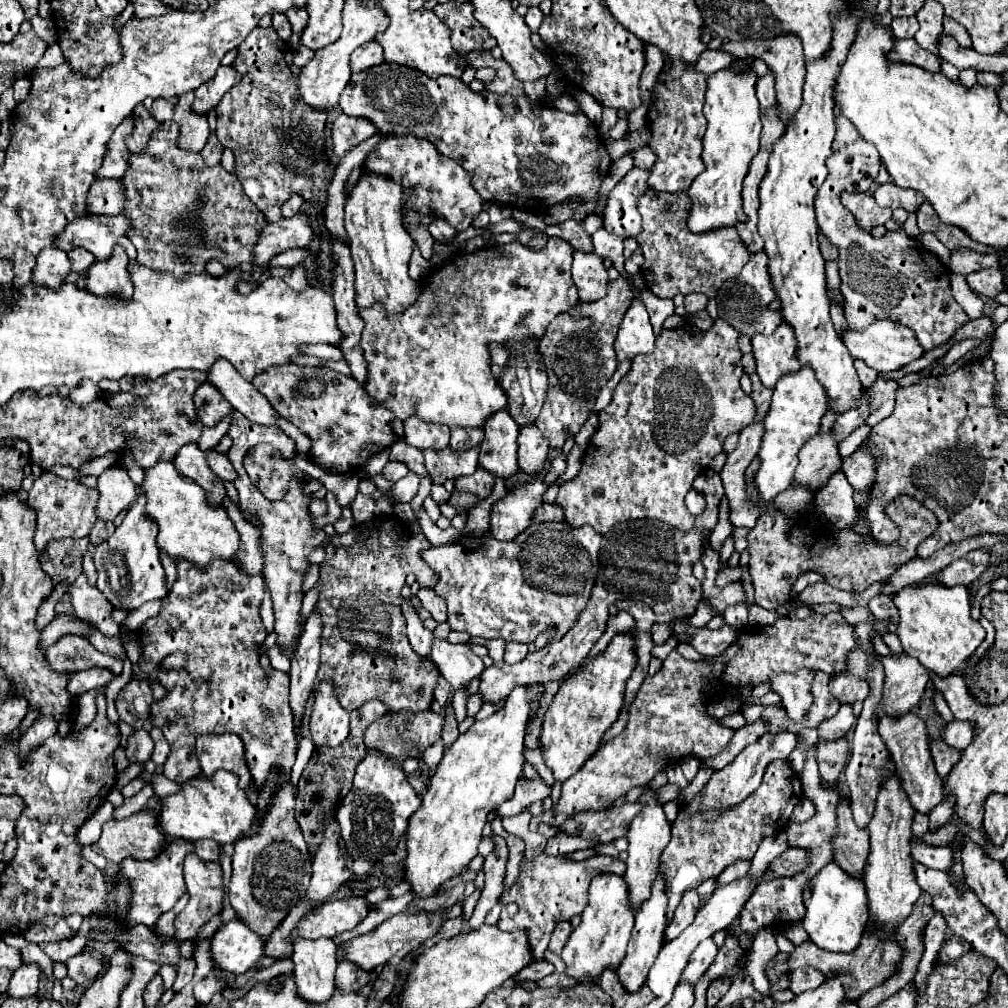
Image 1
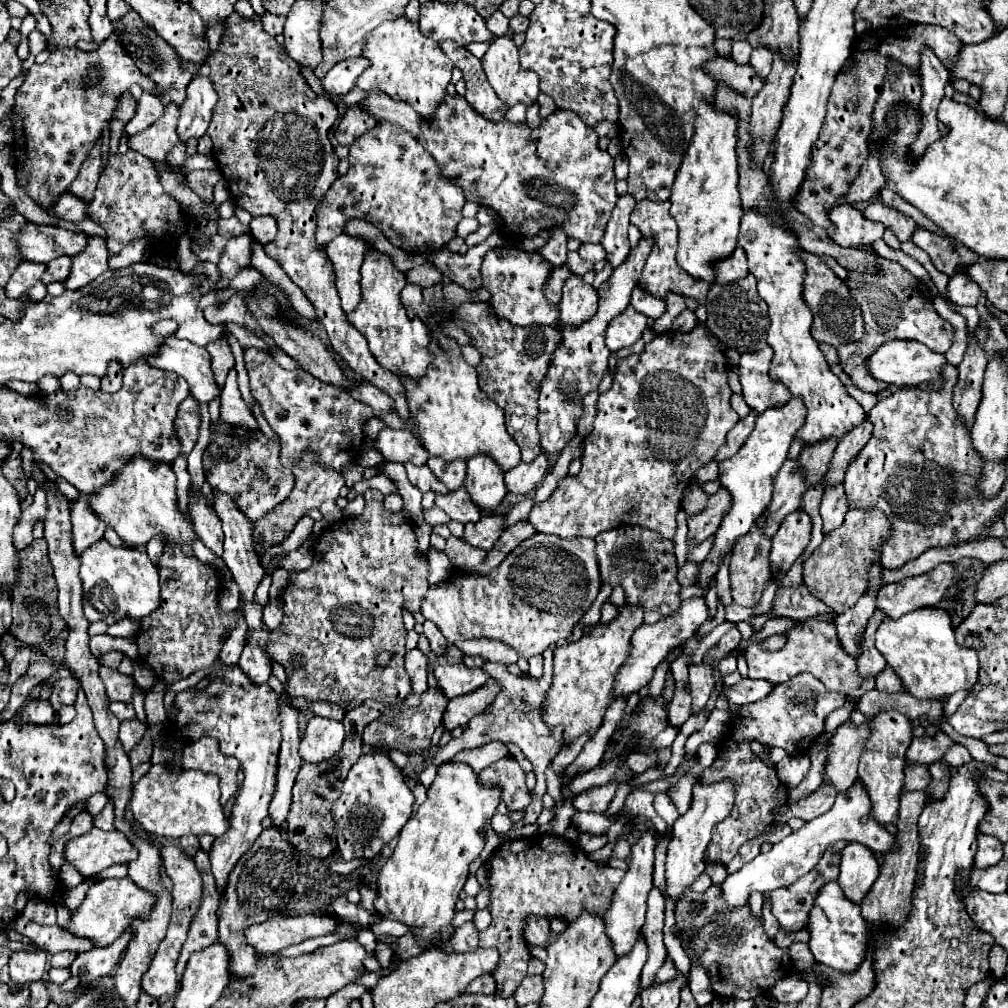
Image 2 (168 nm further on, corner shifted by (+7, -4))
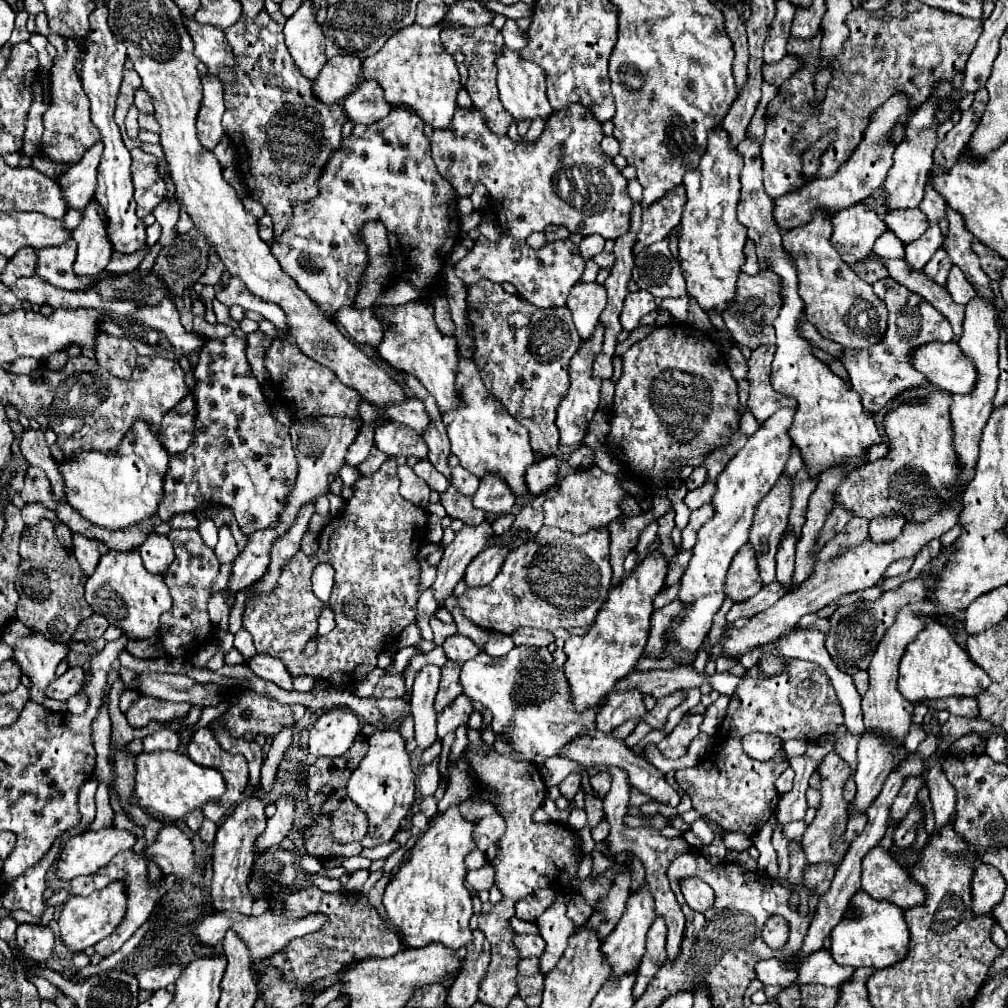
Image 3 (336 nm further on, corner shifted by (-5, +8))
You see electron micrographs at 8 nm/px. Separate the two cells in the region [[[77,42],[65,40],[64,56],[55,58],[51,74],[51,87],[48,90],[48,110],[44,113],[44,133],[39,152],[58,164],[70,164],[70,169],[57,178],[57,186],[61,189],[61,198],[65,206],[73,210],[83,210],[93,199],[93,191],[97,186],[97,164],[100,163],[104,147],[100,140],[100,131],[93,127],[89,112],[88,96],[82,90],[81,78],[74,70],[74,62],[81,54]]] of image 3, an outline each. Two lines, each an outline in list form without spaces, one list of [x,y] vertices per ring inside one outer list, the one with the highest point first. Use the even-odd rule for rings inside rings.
[[[73,39],[65,40],[64,56],[55,58],[51,74],[51,87],[48,90],[48,110],[44,113],[44,133],[39,152],[46,155],[58,164],[76,164],[89,147],[100,140],[100,131],[93,127],[91,112],[89,112],[88,96],[82,90],[81,78],[74,70],[74,62],[81,54],[77,42]]]
[[[101,141],[89,147],[80,161],[57,178],[57,186],[61,189],[61,198],[65,206],[73,210],[83,210],[93,199],[93,191],[97,186],[97,164],[100,163],[104,147]]]

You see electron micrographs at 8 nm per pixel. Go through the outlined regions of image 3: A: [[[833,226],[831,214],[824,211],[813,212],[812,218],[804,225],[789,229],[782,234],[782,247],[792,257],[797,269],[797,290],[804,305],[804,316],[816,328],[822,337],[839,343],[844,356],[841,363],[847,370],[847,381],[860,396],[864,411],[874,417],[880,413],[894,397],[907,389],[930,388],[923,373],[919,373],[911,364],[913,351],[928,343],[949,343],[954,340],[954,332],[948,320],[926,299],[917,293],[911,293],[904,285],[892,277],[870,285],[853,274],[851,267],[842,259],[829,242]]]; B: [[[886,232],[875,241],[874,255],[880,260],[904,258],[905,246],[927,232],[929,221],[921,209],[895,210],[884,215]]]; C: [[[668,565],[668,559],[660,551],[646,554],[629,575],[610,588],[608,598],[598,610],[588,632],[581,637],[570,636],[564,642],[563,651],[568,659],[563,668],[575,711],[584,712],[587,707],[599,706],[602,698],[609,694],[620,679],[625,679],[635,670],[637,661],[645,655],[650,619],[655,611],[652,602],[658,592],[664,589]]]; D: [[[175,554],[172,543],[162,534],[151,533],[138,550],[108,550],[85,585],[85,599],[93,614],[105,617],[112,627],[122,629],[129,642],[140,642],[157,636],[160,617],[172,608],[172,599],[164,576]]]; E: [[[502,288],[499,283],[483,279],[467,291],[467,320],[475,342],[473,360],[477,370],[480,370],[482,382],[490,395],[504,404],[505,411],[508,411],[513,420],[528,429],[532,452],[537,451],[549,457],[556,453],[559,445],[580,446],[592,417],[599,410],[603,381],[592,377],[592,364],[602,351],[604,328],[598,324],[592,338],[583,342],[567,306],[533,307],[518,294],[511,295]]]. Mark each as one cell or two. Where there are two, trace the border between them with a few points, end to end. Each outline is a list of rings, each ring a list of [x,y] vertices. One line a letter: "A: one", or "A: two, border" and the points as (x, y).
A: two, border (873, 285), (873, 292), (885, 305), (888, 313), (883, 339), (863, 349), (844, 350)
B: two, border (886, 230), (889, 230), (904, 246)
C: one
D: two, border (137, 550), (143, 565), (150, 572), (162, 575)
E: two, border (582, 341), (569, 361), (567, 393), (556, 411), (554, 422), (561, 444)

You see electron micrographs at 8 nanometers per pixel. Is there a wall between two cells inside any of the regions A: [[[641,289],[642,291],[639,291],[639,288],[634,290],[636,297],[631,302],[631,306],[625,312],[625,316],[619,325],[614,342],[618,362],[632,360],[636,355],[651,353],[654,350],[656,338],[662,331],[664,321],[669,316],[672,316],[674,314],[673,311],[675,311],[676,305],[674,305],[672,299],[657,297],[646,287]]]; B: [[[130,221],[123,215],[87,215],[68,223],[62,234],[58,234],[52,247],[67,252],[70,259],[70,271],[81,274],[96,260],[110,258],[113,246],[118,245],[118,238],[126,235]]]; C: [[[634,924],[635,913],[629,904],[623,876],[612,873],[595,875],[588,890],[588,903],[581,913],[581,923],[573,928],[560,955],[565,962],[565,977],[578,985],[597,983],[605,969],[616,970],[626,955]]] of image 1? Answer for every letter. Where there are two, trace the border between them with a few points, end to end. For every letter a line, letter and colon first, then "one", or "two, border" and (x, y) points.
A: two, border (636, 297), (642, 300), (656, 337)
B: two, border (68, 252), (71, 248), (80, 246), (88, 250), (96, 259)
C: one

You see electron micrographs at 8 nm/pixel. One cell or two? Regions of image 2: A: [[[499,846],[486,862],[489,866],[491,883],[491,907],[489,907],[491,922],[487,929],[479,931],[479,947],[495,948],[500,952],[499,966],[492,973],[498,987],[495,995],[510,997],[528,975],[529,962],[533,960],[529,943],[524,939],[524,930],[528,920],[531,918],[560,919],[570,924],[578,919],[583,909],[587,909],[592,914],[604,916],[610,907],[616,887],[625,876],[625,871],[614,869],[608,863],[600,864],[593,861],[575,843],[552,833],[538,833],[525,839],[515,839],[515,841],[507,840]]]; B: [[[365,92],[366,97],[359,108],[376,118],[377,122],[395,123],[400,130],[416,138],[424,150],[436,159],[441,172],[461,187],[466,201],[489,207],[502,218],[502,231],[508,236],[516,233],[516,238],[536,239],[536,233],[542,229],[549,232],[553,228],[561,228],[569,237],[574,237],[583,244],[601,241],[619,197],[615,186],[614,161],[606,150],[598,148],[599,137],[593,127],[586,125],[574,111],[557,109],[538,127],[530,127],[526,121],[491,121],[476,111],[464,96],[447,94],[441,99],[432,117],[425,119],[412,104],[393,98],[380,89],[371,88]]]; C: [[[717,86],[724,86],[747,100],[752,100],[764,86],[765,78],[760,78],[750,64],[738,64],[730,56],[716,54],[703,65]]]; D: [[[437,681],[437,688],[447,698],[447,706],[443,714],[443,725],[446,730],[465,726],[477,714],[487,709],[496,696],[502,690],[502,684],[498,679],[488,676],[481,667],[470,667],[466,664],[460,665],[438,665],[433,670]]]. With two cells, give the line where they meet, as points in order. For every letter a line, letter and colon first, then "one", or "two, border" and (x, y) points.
A: one
B: one
C: one
D: two, border (490, 677), (473, 690), (447, 700)

